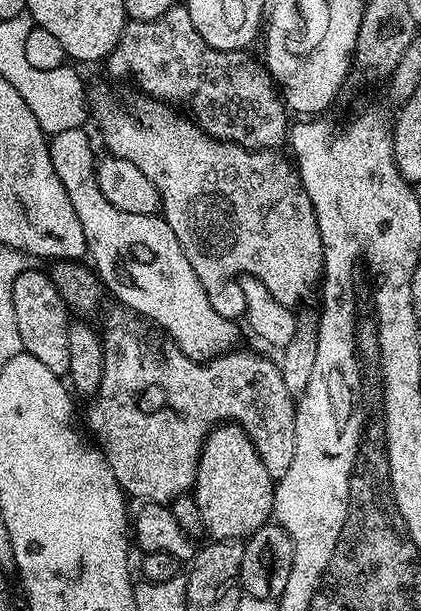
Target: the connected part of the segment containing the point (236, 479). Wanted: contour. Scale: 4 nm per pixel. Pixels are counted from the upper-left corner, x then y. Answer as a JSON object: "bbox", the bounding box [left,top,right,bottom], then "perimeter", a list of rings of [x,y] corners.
{"bbox":[192,423,275,541],"perimeter":[[[233,423],[215,425],[202,445],[192,486],[201,528],[205,532],[207,529],[215,541],[249,538],[271,520],[275,484],[275,478],[268,475],[268,467],[264,467],[256,447],[241,427]]]}

